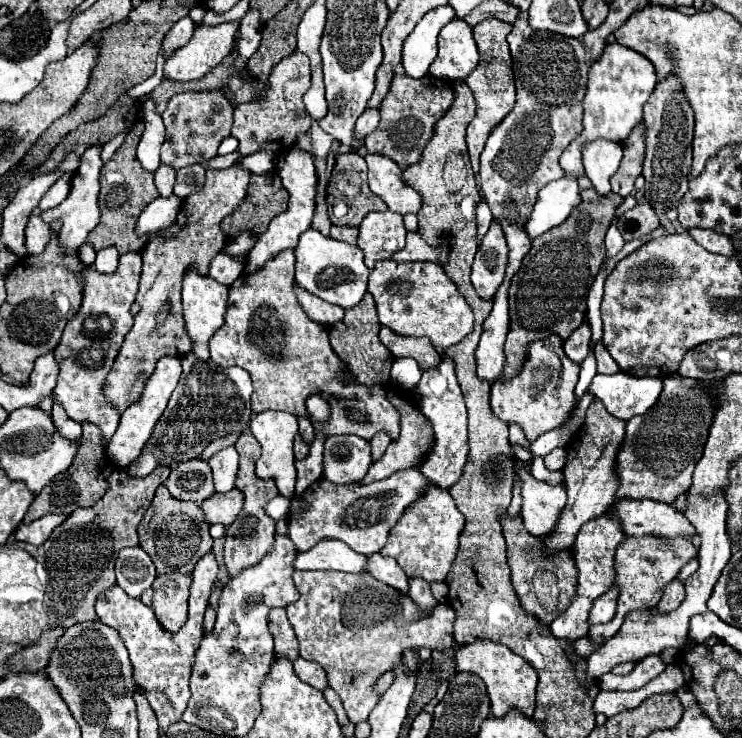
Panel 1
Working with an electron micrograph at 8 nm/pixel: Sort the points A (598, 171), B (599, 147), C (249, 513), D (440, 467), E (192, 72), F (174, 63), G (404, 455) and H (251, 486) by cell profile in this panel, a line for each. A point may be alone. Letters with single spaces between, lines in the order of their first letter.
A B
C H
D
E F
G

